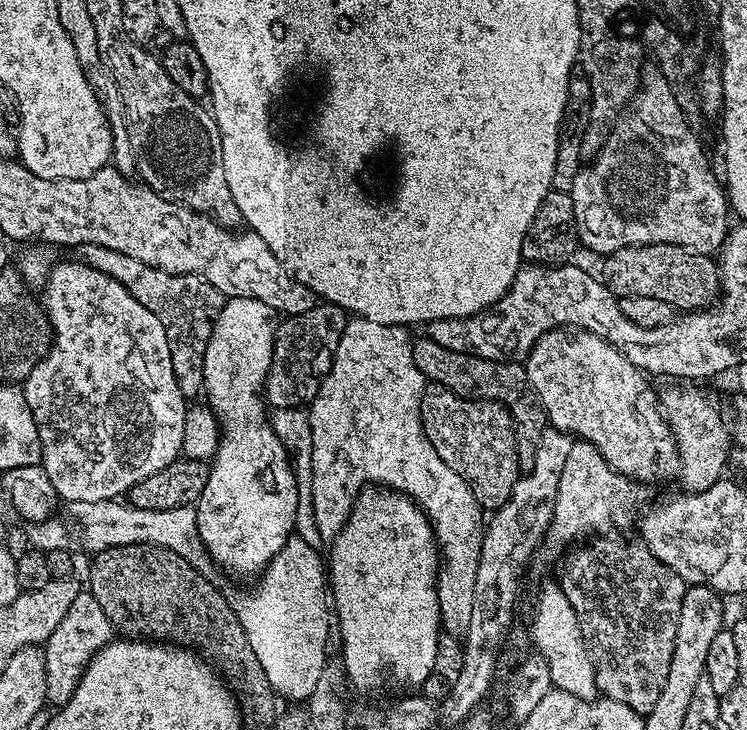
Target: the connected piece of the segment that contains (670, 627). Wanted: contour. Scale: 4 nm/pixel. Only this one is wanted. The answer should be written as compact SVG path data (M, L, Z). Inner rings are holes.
M600 534L573 547L563 557L564 569L560 572L558 583L570 606L574 606L580 629L584 631L585 637L590 638L595 651L601 652L594 664L597 689L607 699L622 702L630 706L630 710L647 714L654 710L658 697L662 694L662 686L666 686L666 674L670 674L674 634L678 614L682 614L682 598L686 585L678 573L660 562L643 543L635 543L627 544L624 540L615 540L612 534Z

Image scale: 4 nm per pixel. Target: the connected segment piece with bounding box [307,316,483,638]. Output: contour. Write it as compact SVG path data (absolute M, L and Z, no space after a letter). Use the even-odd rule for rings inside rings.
M361 316L349 319L346 330L338 342L338 350L334 354L330 370L324 375L324 381L320 383L318 394L307 409L307 414L310 418L310 430L314 434L313 456L310 465L310 471L313 474L314 515L322 538L325 542L331 542L336 539L336 535L347 524L348 515L352 512L352 505L355 504L356 497L364 491L366 486L395 488L396 491L404 493L405 496L412 497L423 508L428 515L428 519L431 520L432 528L436 532L436 542L440 545L442 559L436 578L436 593L440 599L443 631L449 636L464 638L470 627L471 607L474 606L475 575L478 571L479 552L483 542L482 520L480 522L482 509L478 501L475 500L470 486L462 480L455 470L450 466L446 466L446 462L442 462L442 458L438 458L438 450L434 450L430 438L426 438L424 427L422 426L422 394L424 393L426 377L422 374L422 370L418 370L418 366L414 366L414 354L412 353L413 337L411 335L408 336L408 332L409 329L403 324L383 324L382 322L367 320Z

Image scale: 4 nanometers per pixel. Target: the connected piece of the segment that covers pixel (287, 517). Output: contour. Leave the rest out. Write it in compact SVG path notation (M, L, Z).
M233 296L225 299L214 322L210 342L206 342L202 392L205 397L208 395L206 403L220 426L220 445L210 461L206 490L202 490L195 505L198 534L213 565L220 567L221 564L236 576L248 576L251 572L260 574L271 565L278 550L282 550L289 536L293 535L295 510L298 509L297 469L278 434L272 429L270 412L266 407L266 385L277 327L278 313L275 308L258 298Z

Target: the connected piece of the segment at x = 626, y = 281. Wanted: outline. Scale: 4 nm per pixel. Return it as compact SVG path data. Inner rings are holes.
M643 244L619 248L603 257L604 273L602 279L610 291L617 297L641 295L643 297L660 298L672 304L676 310L703 310L721 295L720 269L711 255L703 252L691 252L677 244Z

